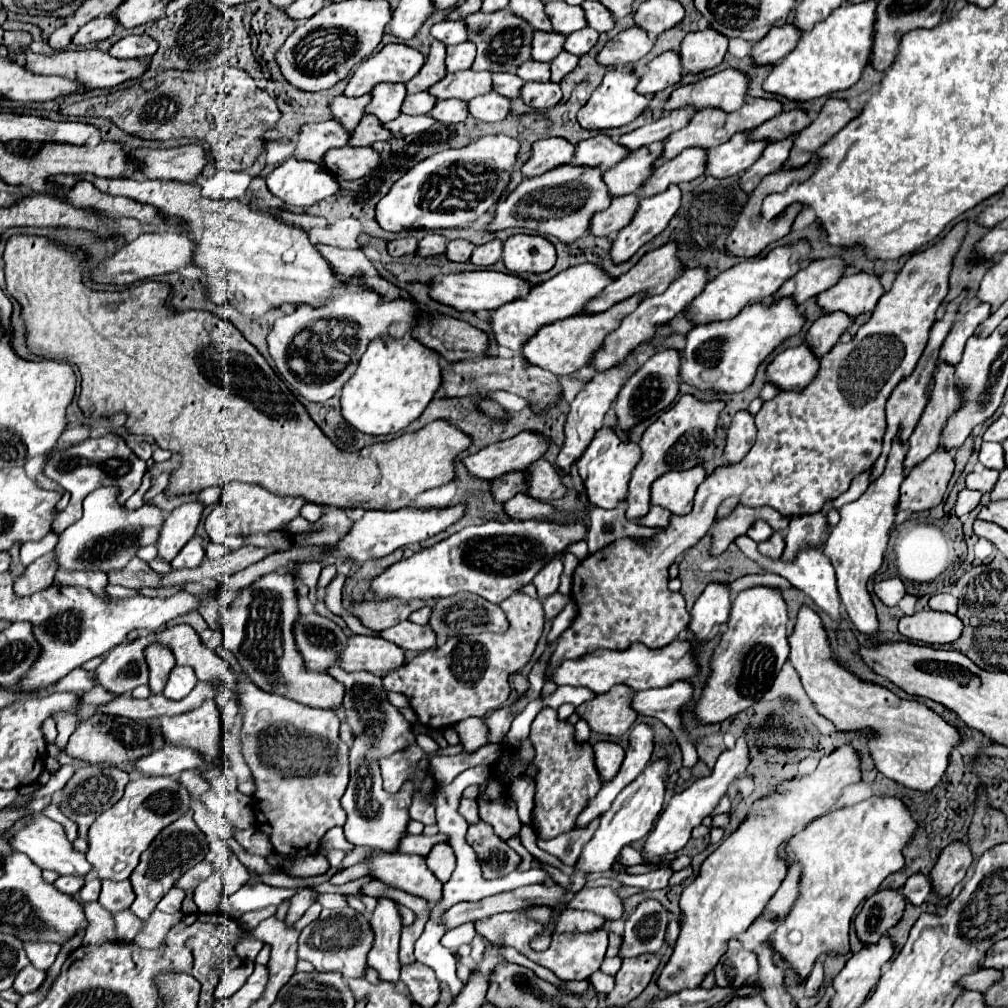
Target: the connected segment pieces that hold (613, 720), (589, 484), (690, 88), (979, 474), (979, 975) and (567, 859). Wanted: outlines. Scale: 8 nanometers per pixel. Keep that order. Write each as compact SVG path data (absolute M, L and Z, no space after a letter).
M621 683L607 693L601 693L595 699L579 705L577 713L589 723L593 731L619 737L625 735L639 717L639 713L631 707L633 695L635 689Z
M601 427L595 433L595 439L589 443L585 453L577 461L577 467L585 481L591 503L595 503L597 507L603 507L603 509L613 509L619 505L619 501L623 501L627 497L627 485L629 485L631 473L641 459L639 449L641 449L639 443L631 441L631 437L627 437L623 441L613 427Z
M725 69L711 77L703 77L697 83L681 85L675 89L665 105L665 109L679 109L685 105L719 107L723 111L737 111L745 103L751 77L741 69Z
M979 467L973 473L967 475L967 487L969 489L977 489L981 493L989 493L991 487L997 483L999 471L995 469L987 469L987 467Z
M983 969L983 971L977 971L975 975L967 975L967 989L985 993L999 979L1003 979L1003 973L999 969Z
M601 817L593 819L587 827L579 827L579 829L569 831L567 835L559 835L559 837L549 839L549 841L537 841L537 845L543 851L549 851L557 859L561 859L565 865L577 865L575 861L579 859L579 853L583 851L587 841L595 835L593 831L599 827L599 819Z

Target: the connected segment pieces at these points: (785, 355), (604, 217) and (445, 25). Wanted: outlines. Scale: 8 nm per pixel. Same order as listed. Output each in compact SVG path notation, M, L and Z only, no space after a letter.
M811 347L785 349L767 367L767 381L783 391L801 391L817 377L819 361Z
M637 195L615 197L609 209L595 213L595 217L591 221L591 233L599 235L599 237L613 237L623 227L627 227L627 223L631 223L637 209L639 209Z
M441 21L431 27L431 35L445 45L457 45L467 41L467 25L465 21Z

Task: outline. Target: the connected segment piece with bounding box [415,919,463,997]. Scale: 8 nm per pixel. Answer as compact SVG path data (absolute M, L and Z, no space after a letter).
M429 919L423 935L415 943L415 959L419 963L431 967L437 973L437 979L445 981L449 985L453 997L457 997L463 983L459 981L459 977L455 973L457 961L455 961L453 953L441 945L443 933L445 933L445 927L441 927L439 919Z

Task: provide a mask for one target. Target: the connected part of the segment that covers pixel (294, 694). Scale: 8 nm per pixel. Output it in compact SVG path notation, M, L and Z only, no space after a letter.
M279 569L273 573L263 575L249 587L241 589L231 597L229 605L221 609L221 625L223 625L223 637L225 637L225 647L237 657L239 665L243 667L243 673L263 691L283 695L287 699L293 699L297 703L309 705L309 707L321 707L321 709L333 709L341 707L343 699L343 685L335 681L327 673L315 673L305 667L303 655L297 649L295 643L295 621L299 619L299 597L297 597L297 587L295 587L295 577L287 569Z

